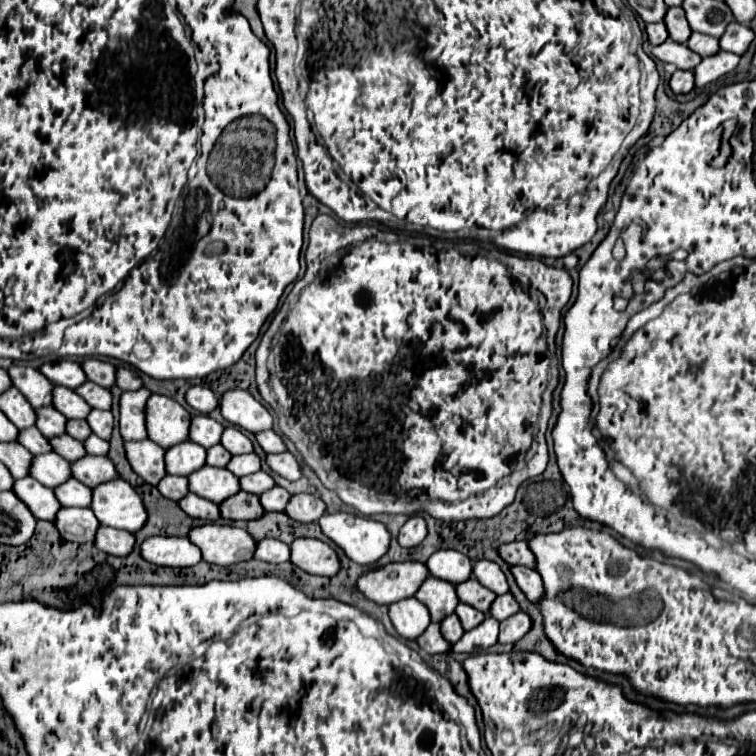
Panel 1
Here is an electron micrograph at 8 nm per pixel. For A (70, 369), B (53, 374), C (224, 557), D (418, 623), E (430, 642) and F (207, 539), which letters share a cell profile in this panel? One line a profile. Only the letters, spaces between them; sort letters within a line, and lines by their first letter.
A B
C F
D
E

